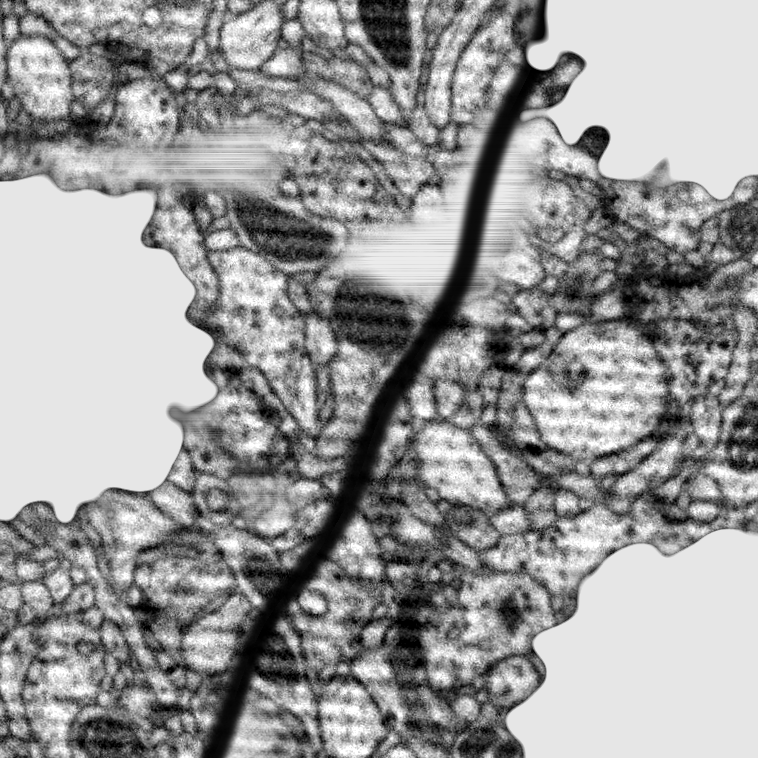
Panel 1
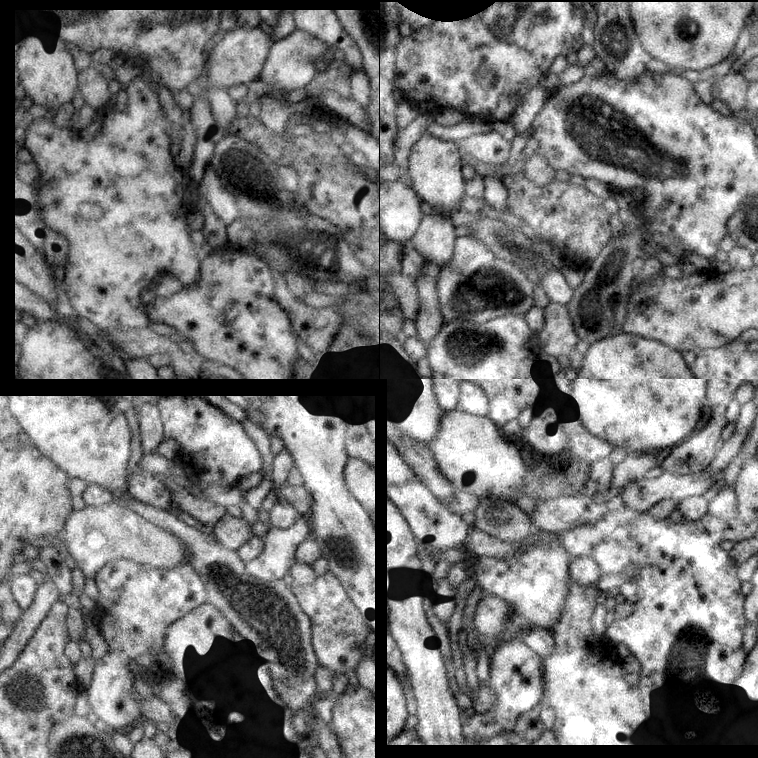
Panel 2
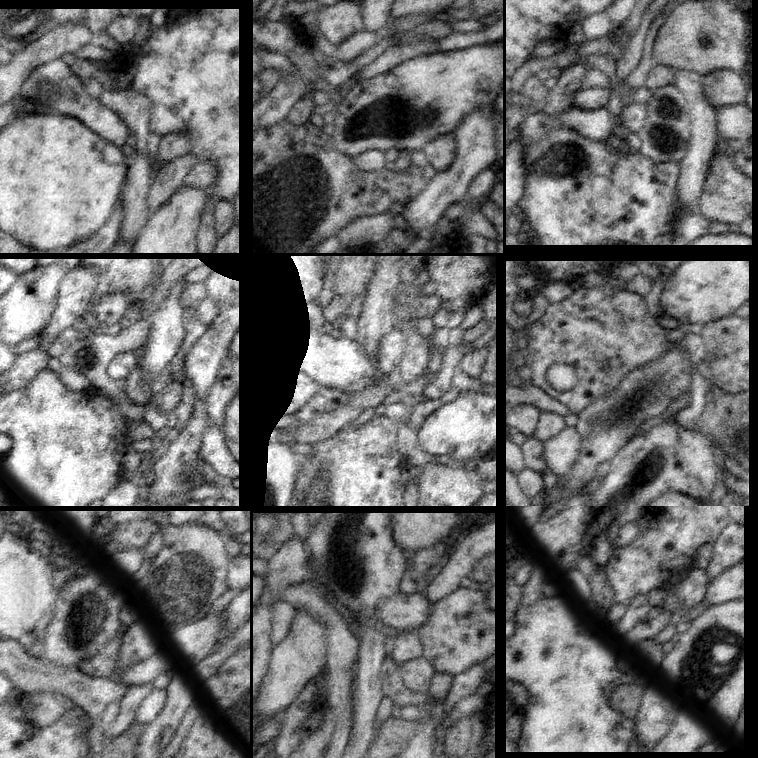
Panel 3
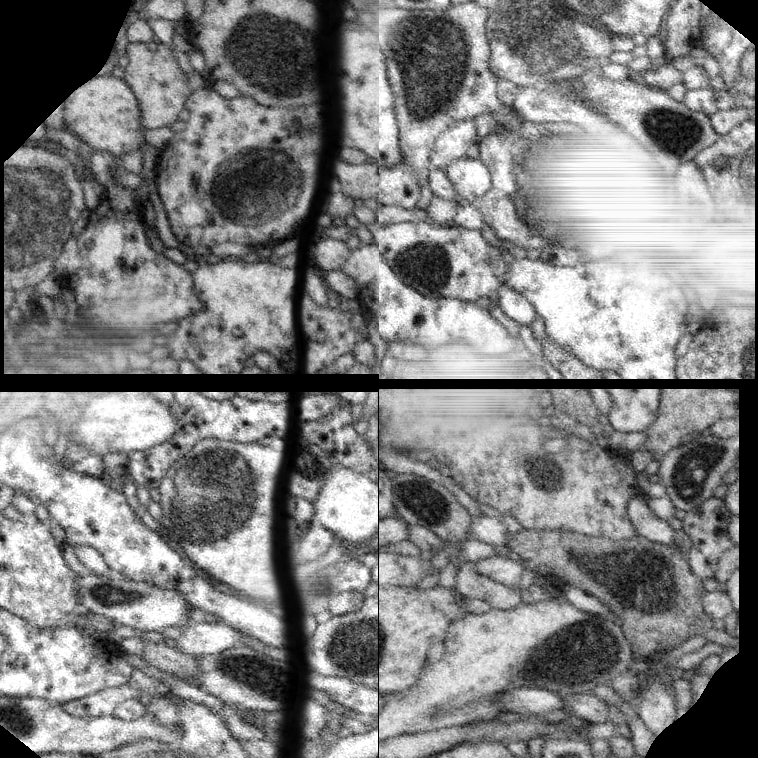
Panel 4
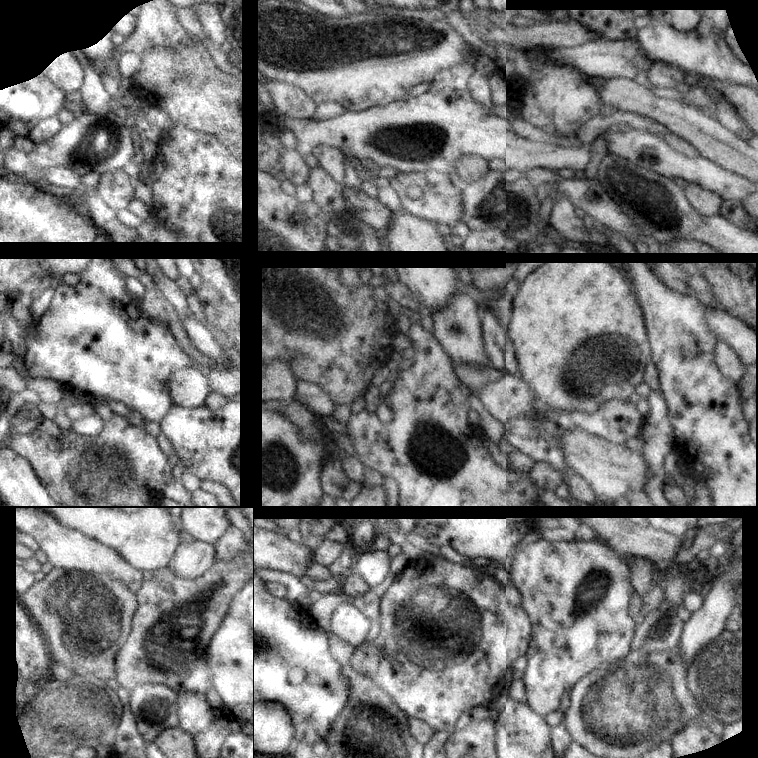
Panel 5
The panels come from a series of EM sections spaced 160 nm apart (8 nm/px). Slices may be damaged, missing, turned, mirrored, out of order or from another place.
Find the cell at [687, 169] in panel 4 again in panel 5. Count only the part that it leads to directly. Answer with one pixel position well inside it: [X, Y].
[93, 338]

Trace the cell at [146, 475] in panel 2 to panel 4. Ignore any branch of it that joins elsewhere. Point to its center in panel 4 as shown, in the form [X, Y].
[470, 178]

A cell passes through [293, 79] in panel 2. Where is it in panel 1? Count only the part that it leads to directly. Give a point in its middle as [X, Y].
[287, 63]

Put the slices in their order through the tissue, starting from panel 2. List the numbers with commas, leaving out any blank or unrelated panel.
2, 1, 3, 5, 4

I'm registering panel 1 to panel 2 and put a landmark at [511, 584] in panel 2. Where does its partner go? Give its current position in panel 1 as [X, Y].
[485, 590]

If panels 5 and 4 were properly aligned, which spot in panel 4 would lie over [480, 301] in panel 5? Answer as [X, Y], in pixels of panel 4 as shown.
[304, 513]

